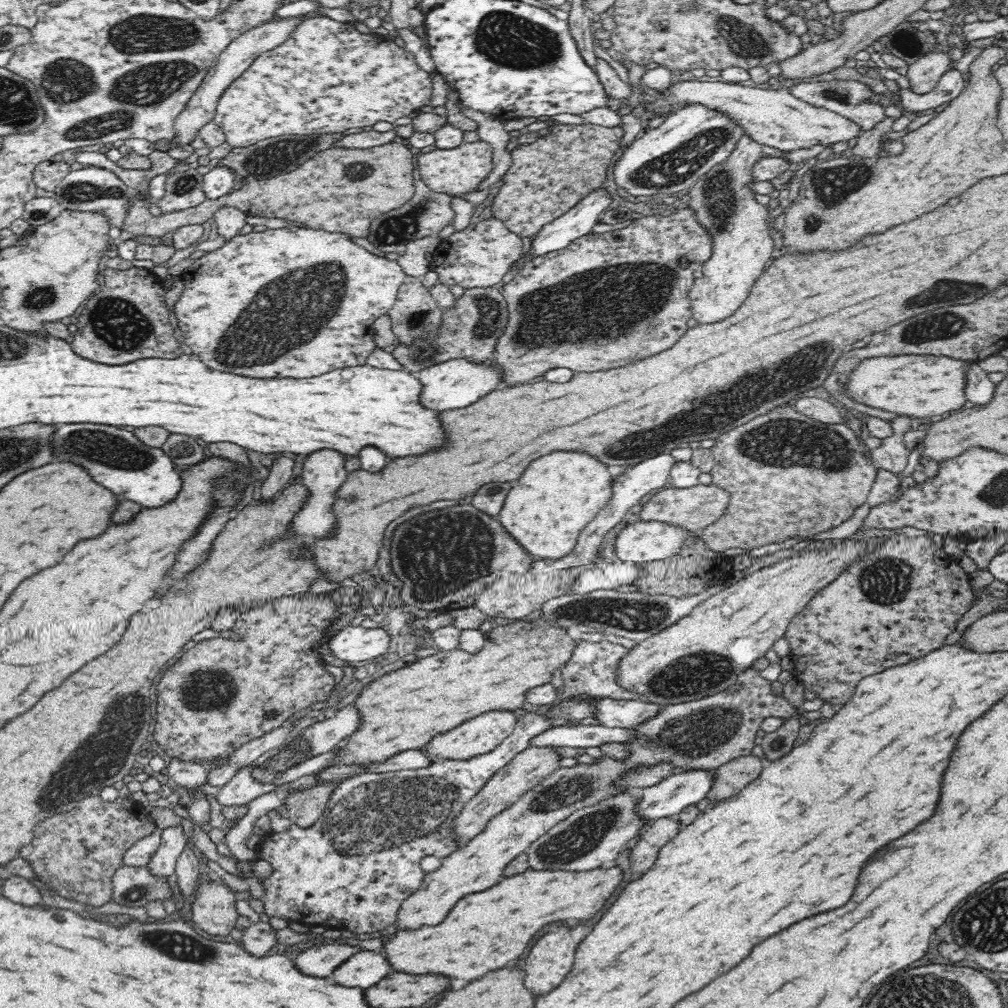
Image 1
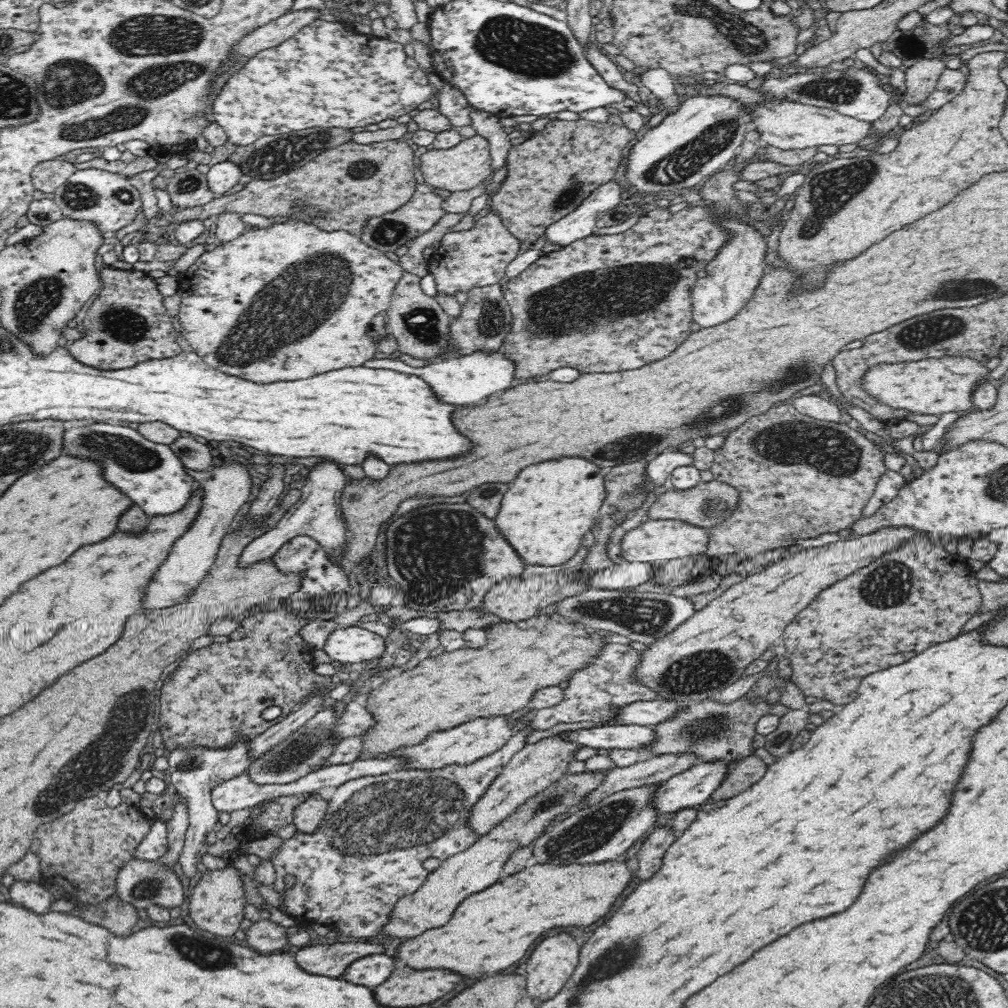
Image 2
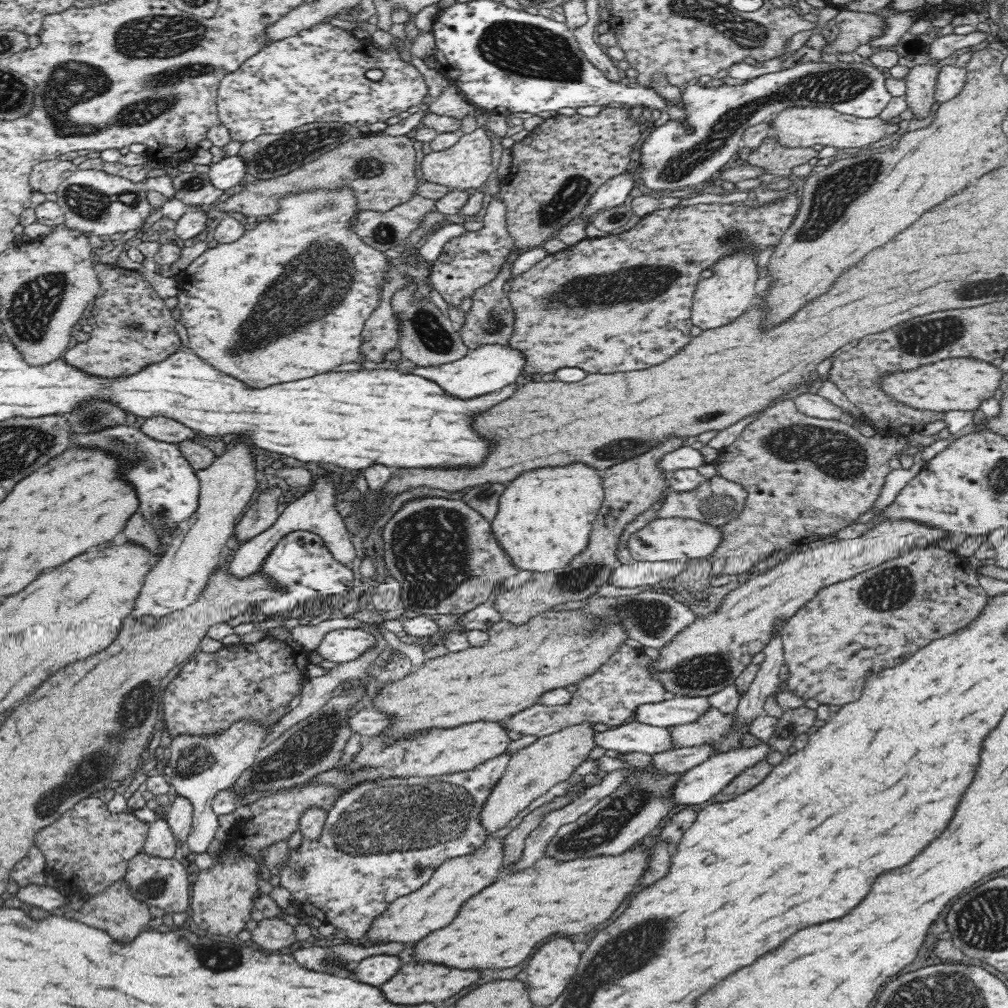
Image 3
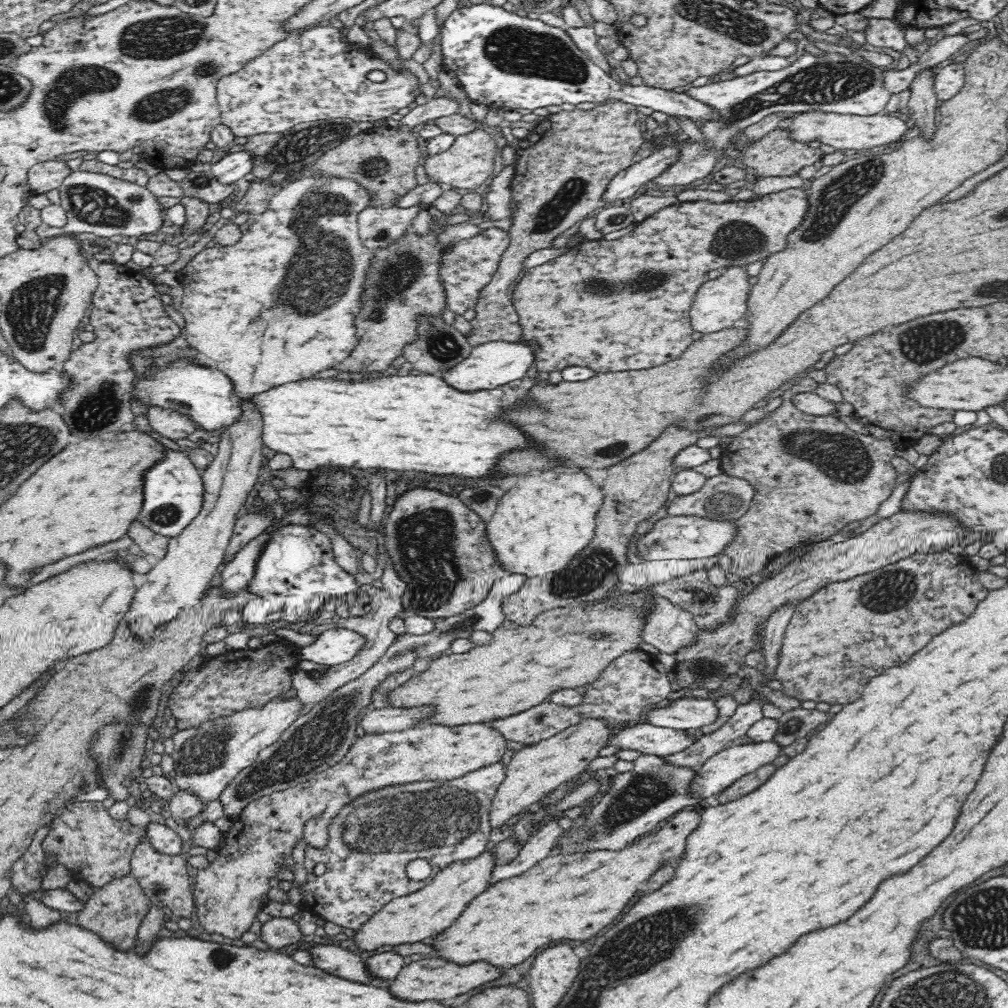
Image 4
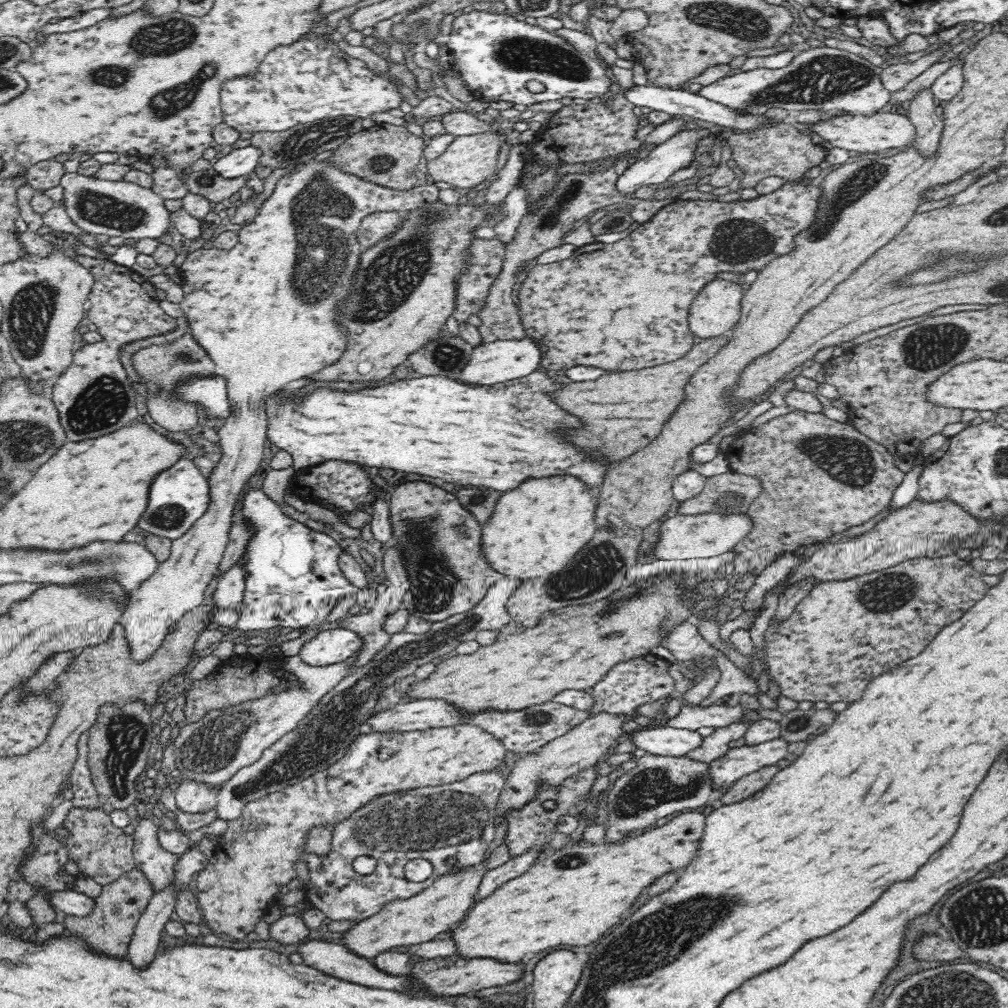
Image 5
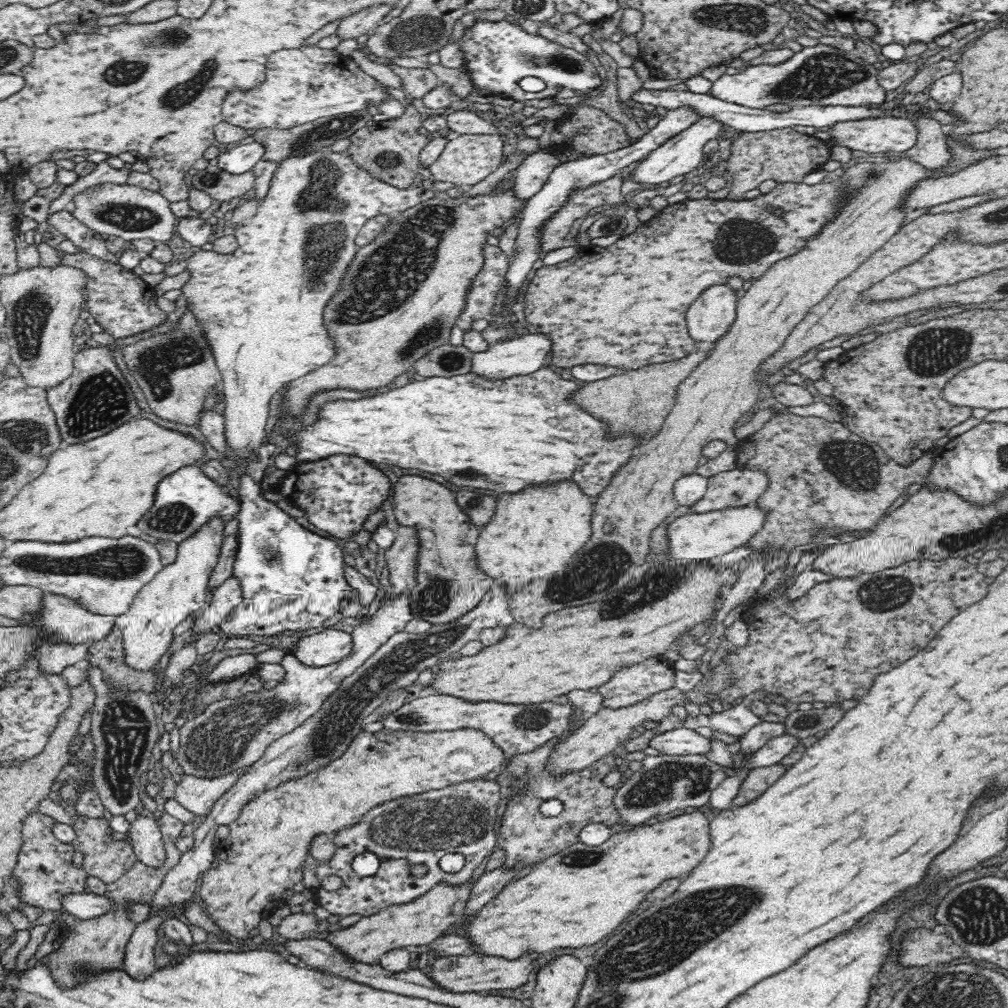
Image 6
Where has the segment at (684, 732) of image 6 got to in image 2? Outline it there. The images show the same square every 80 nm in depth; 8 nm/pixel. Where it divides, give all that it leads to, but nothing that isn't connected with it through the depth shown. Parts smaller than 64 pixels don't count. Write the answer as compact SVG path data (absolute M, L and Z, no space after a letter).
M604 724L577 730L566 730L552 737L562 737L564 741L572 741L579 747L586 748L628 748L638 749L652 742L652 727L642 725Z

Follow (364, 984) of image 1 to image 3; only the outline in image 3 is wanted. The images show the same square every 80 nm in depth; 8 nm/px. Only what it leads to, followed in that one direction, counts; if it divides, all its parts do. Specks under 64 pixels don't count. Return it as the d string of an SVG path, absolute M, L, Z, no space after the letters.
M378 955L358 962L350 970L354 970L352 974L354 974L356 980L380 986L386 980L390 980L396 974L398 968L400 968L400 958L398 956Z

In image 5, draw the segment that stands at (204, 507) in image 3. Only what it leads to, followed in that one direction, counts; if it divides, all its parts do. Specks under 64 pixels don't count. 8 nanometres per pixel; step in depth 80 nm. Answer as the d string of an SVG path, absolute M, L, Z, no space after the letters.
M326 160L306 163L290 176L281 178L273 193L262 203L254 220L248 226L237 229L239 243L234 248L226 250L205 245L187 255L180 265L180 285L184 298L179 305L185 314L188 332L215 364L215 374L226 379L232 414L217 431L220 460L206 477L210 487L210 502L205 514L184 535L171 540L170 556L158 563L154 574L150 574L137 589L128 594L128 602L119 624L124 627L132 658L137 663L154 654L154 650L166 638L170 626L182 619L186 612L204 604L204 592L219 572L219 564L225 554L234 508L240 496L244 496L249 479L256 475L262 462L268 424L268 416L262 410L265 408L264 398L292 380L310 376L338 362L344 354L348 332L344 326L338 326L334 318L338 304L350 294L352 278L364 251L357 240L362 216L382 210L407 212L422 208L424 204L438 200L439 190L434 182L414 186L406 191L394 190L342 172L338 167L328 165Z

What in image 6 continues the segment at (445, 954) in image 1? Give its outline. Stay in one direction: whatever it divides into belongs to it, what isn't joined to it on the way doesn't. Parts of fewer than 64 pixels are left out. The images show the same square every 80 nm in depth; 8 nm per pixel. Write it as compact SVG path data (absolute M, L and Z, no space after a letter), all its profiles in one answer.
M692 810L690 813L683 813L682 815L670 818L670 820L664 820L654 825L640 825L640 828L629 829L616 829L614 834L600 846L587 846L582 842L573 844L569 848L562 850L560 853L553 854L546 858L546 860L540 860L532 868L530 874L526 874L524 878L520 880L514 880L510 882L500 894L496 894L494 898L490 898L486 904L478 910L475 914L472 914L472 918L467 920L466 936L472 940L472 944L478 946L478 952L480 954L488 954L488 956L502 956L502 958L508 958L508 960L516 960L518 956L522 956L526 950L532 950L532 952L548 952L552 948L580 948L581 946L590 946L590 944L596 944L598 940L602 940L604 936L612 934L632 912L638 910L640 902L644 900L644 896L654 890L660 882L668 880L668 878L678 878L678 876L686 876L694 866L698 866L704 856L708 854L708 848L710 848L710 832L709 828L710 811L704 810Z

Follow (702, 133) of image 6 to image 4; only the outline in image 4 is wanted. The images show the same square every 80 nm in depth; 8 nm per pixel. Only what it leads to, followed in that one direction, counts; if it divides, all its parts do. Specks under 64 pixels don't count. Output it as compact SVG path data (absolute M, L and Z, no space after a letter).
M668 146L654 151L640 162L630 165L630 168L621 170L608 184L602 194L602 201L609 206L621 204L625 198L630 198L642 184L650 182L654 176L662 174L670 162L678 160L676 147Z

